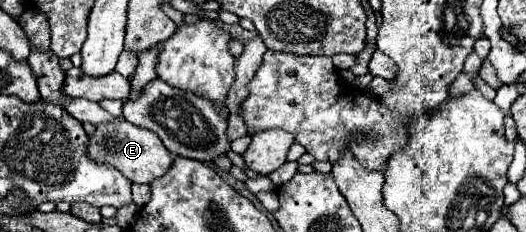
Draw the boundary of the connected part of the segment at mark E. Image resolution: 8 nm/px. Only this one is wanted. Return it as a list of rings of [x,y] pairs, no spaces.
[[[125,119],[95,125],[95,133],[89,135],[89,139],[87,139],[87,155],[95,163],[115,167],[131,183],[151,183],[151,181],[155,181],[157,177],[167,173],[167,169],[171,167],[171,163],[177,157],[177,155],[171,155],[163,147],[161,139],[153,131],[147,131],[139,125],[125,121]]]

